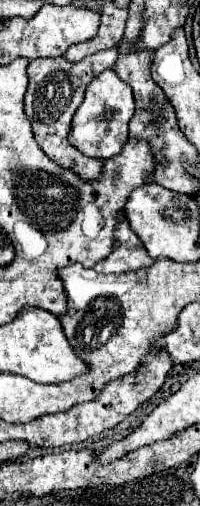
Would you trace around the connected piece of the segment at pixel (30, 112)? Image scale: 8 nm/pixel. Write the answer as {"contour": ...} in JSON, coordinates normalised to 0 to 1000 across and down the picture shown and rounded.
{"contour":[[[570,93],[570,97],[530,97],[530,101],[490,101],[470,109],[440,109],[390,125],[350,125],[320,113],[170,117],[140,125],[140,160],[150,164],[140,164],[140,180],[130,180],[130,196],[120,196],[120,219],[160,243],[170,275],[260,318],[280,318],[320,334],[370,338],[410,354],[480,354],[510,338],[520,318],[450,314],[340,283],[350,239],[360,239],[370,219],[420,200],[420,180],[430,180],[440,164],[470,152],[490,152],[520,136],[550,136],[580,125],[580,113],[590,113],[590,97]]]}

